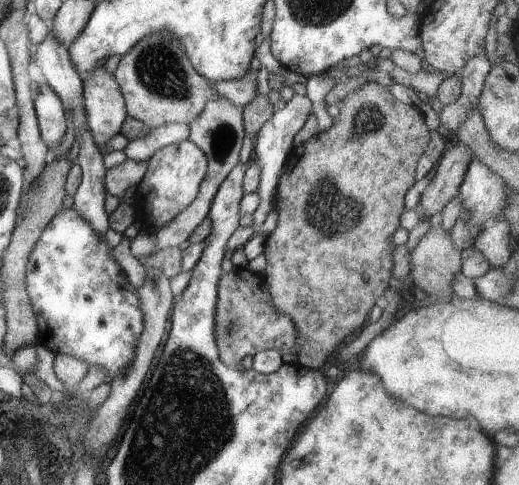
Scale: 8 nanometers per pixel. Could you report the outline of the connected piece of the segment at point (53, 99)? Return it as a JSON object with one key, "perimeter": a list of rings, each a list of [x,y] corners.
{"perimeter":[[[47,83],[37,90],[34,109],[40,133],[49,146],[59,145],[65,137],[65,107],[59,95]]]}

